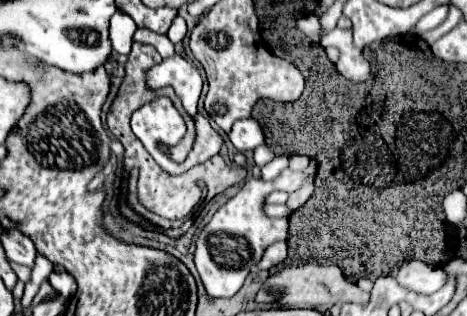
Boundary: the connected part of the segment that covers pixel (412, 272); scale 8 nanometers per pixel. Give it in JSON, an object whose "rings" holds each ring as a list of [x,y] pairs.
{"rings":[[[416,259],[406,261],[398,271],[392,271],[390,275],[394,275],[404,287],[410,287],[418,293],[434,293],[448,281],[444,269],[426,265]]]}

